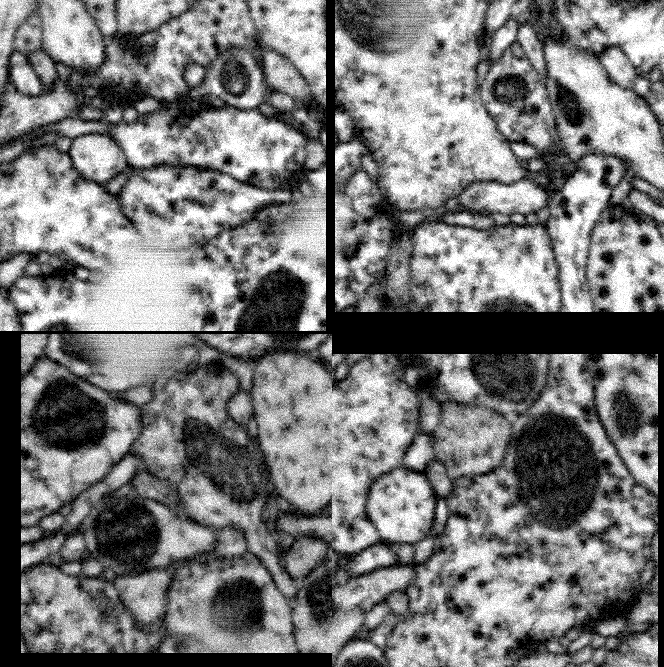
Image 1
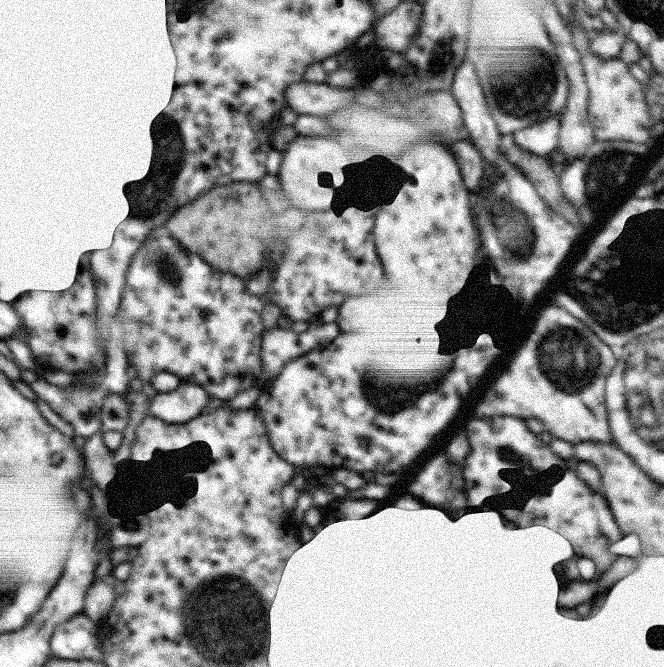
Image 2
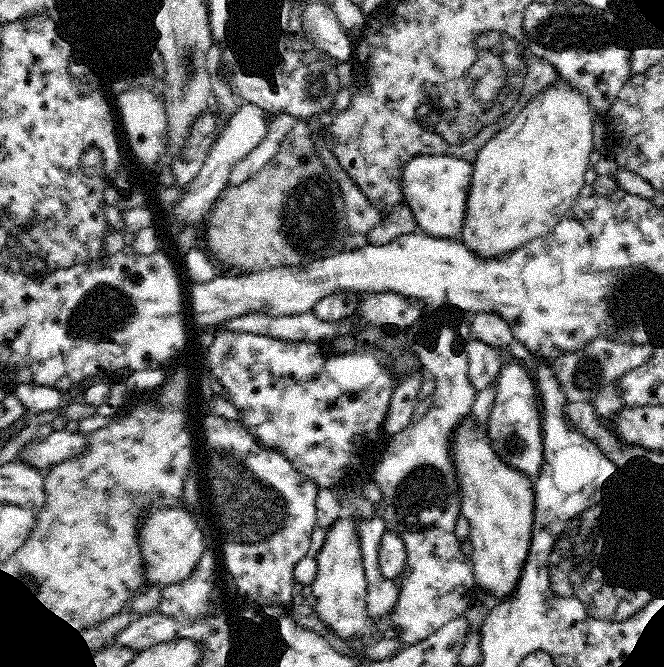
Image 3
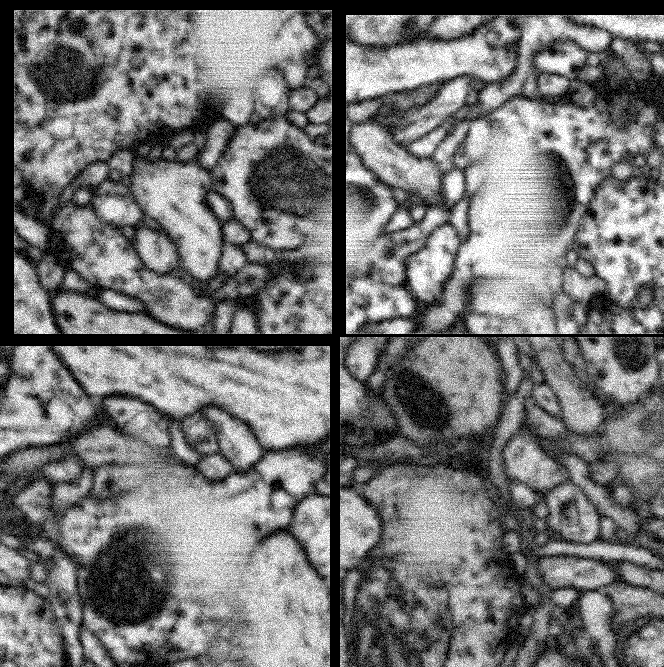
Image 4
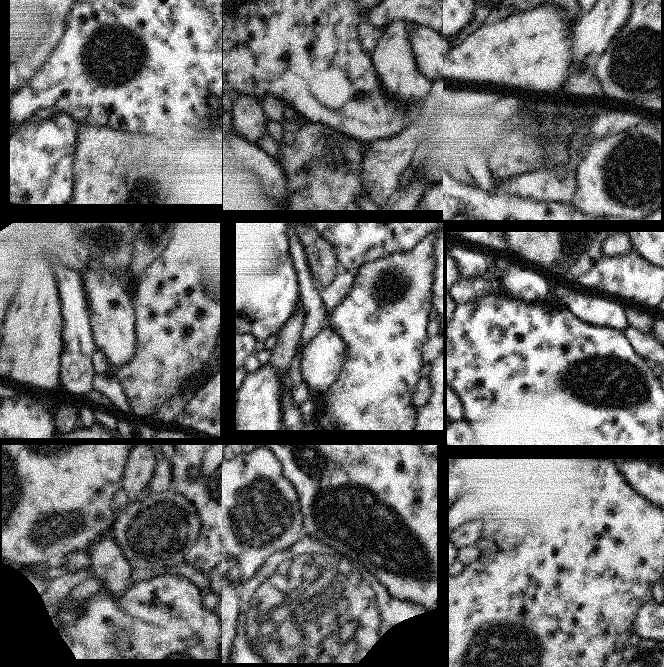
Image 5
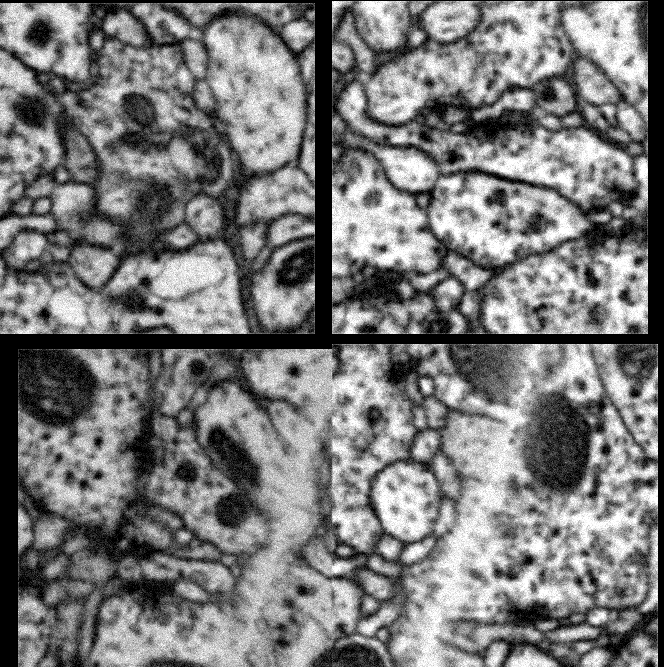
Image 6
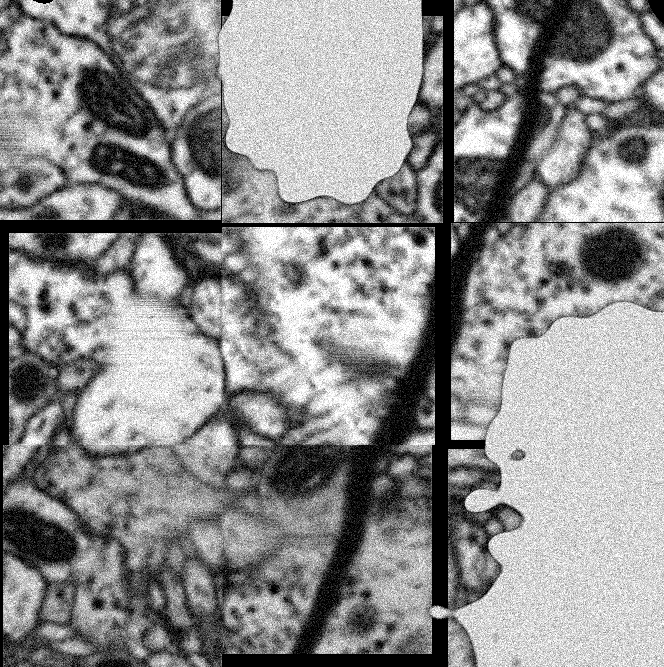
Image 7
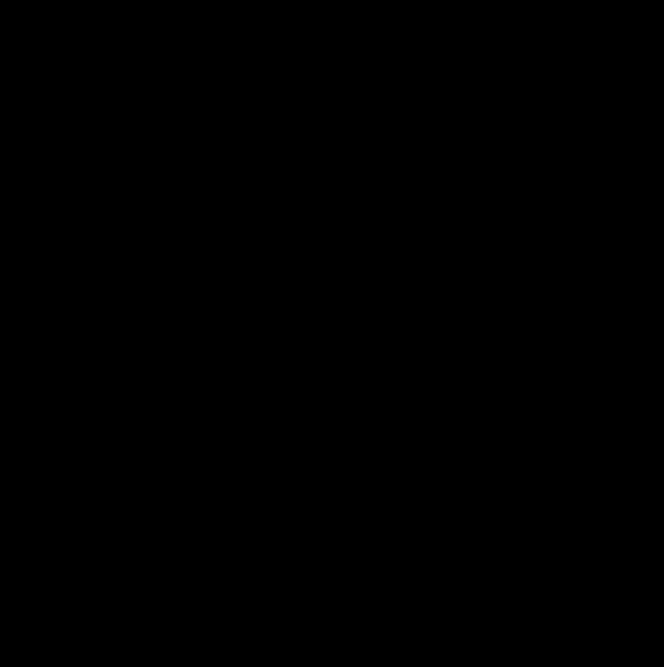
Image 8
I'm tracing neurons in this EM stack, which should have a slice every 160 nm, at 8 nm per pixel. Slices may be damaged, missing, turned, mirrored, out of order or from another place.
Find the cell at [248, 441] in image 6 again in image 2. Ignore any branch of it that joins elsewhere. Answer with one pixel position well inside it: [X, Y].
[9, 437]

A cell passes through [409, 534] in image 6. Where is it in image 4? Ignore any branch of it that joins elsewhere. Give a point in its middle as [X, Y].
[346, 527]

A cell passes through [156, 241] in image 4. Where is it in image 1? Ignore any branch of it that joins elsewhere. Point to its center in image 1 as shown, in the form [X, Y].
[96, 157]

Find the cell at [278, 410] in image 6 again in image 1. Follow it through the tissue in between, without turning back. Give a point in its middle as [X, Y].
[616, 61]

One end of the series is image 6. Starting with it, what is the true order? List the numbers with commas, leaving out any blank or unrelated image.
6, 1, 2, 5, 7, 3, 4

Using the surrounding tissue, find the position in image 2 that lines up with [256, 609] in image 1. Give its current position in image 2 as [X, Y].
[505, 82]

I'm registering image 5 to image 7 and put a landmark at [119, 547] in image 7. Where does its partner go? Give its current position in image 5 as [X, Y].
[314, 105]

